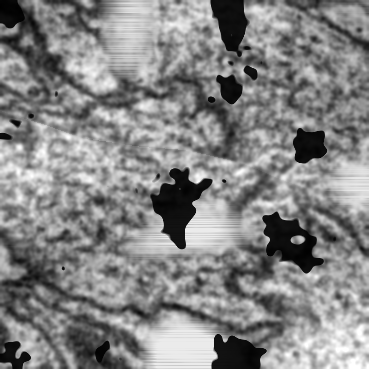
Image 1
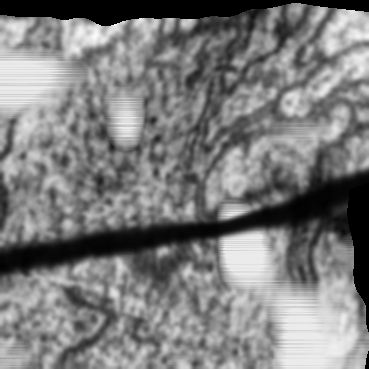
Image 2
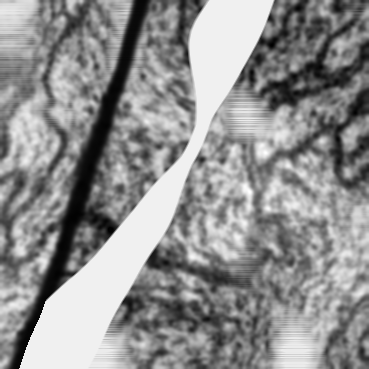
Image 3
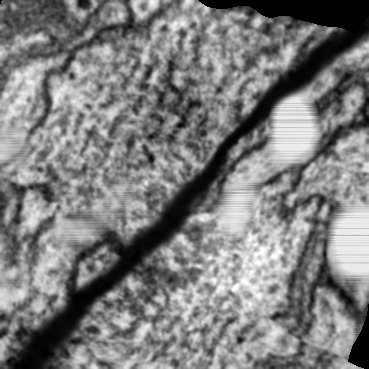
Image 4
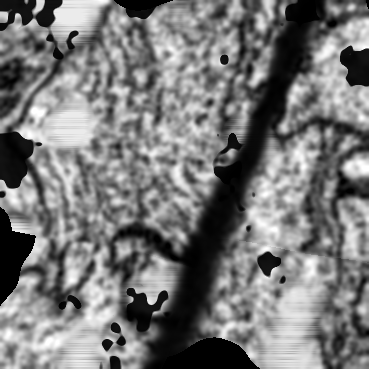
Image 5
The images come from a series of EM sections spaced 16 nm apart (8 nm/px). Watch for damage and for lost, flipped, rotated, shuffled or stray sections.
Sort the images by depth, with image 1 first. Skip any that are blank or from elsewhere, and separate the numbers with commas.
1, 2, 3, 5, 4

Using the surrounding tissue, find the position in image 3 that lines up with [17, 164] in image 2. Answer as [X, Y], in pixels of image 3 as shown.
[67, 111]

